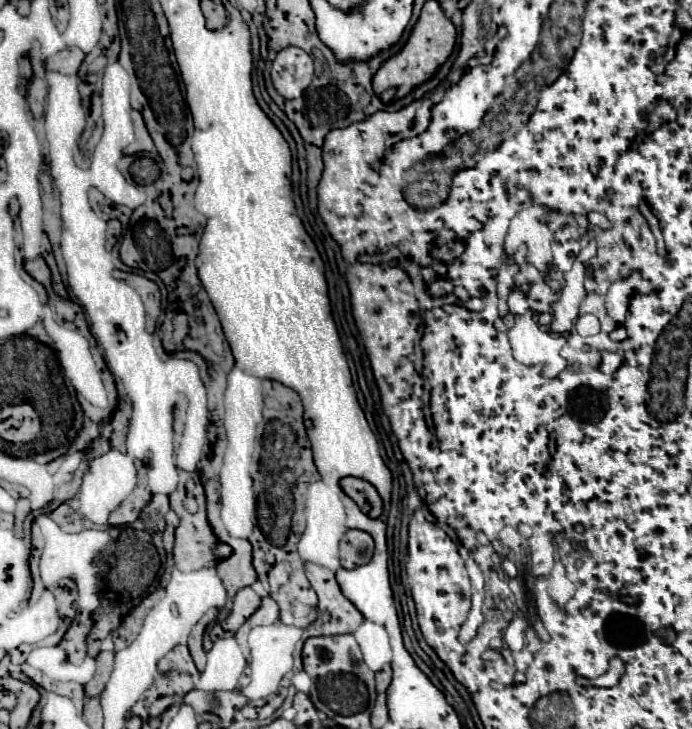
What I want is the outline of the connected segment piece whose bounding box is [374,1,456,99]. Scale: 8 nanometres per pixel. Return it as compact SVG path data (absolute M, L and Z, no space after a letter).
M426 1L422 15L420 15L418 23L414 25L412 35L410 35L408 43L404 45L404 49L398 55L394 55L390 61L386 61L374 75L376 95L382 95L386 89L394 87L398 99L406 97L414 87L426 83L432 75L436 75L436 71L442 67L442 63L452 53L454 41L456 41L456 29L454 29L452 21L444 15L444 11L440 9L440 5L436 1Z

